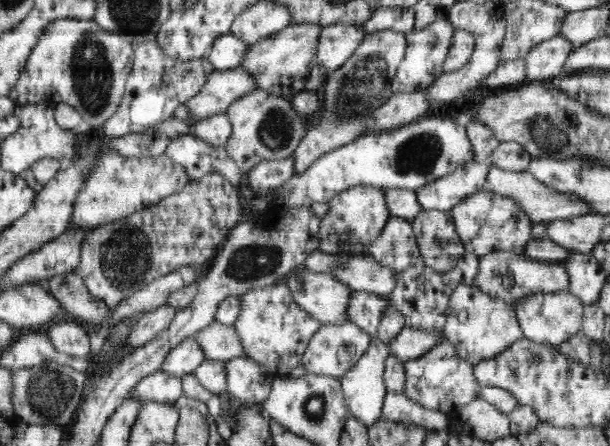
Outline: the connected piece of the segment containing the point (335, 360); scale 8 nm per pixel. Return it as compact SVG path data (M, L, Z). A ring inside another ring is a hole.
M354 323L321 325L314 336L311 336L302 356L301 364L304 365L304 369L308 373L341 377L359 362L370 346L372 338L372 334L363 331Z

